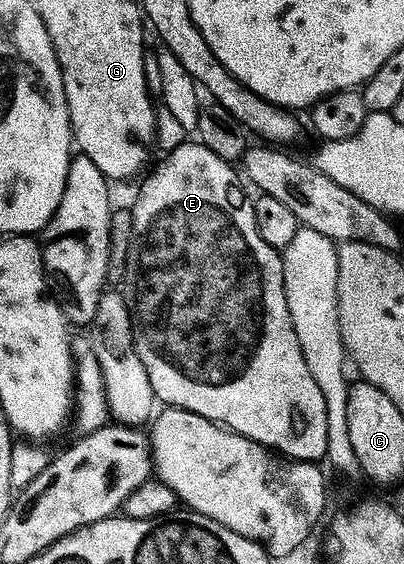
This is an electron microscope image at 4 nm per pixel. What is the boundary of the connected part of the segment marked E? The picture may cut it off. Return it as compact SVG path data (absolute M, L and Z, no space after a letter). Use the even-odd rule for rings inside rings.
M199 141L184 142L180 148L167 152L163 158L164 164L141 185L140 196L134 205L138 236L138 274L134 279L136 344L140 350L142 365L146 365L146 373L150 373L150 385L156 399L165 408L198 413L198 417L206 417L211 423L219 423L221 427L236 431L242 437L260 443L281 456L295 459L298 463L323 464L328 458L326 400L322 397L322 389L318 389L318 381L314 381L314 373L310 373L310 365L306 365L306 357L290 315L281 252L266 245L266 241L262 241L262 233L258 233L258 221L254 217L255 202L251 198L248 200L248 195L244 192L245 184L237 168L215 156Z

